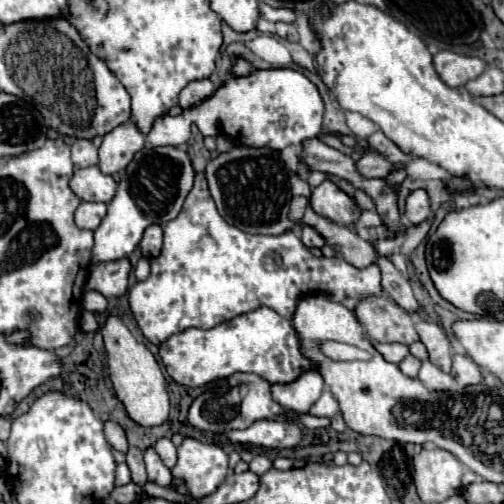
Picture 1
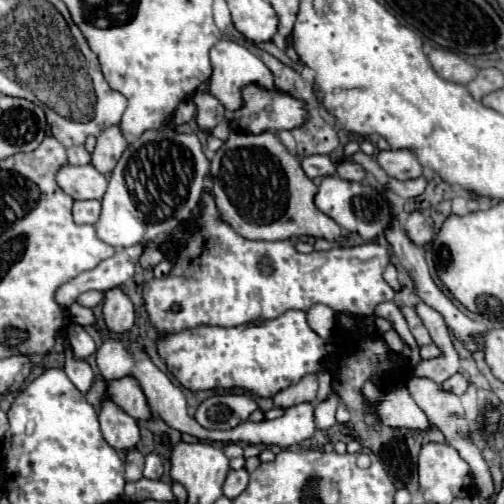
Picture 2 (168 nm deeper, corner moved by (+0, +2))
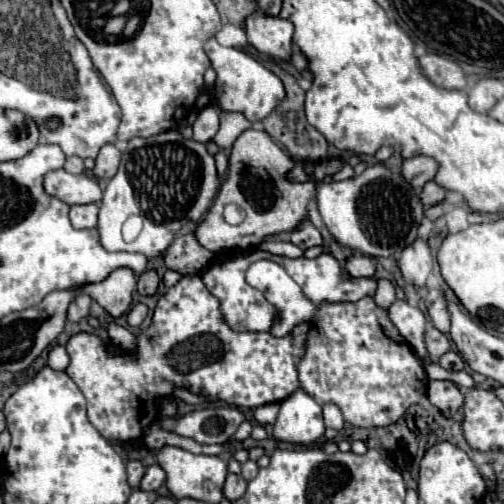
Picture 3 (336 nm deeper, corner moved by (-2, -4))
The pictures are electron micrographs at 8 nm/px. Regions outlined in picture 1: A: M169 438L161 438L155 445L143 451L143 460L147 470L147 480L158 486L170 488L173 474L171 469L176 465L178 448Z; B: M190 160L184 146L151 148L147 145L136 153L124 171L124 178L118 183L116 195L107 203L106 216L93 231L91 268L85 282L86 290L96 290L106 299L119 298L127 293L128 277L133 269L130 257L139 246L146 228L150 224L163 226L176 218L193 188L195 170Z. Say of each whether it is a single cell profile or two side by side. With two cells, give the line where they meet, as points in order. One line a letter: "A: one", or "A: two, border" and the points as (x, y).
A: two, border (153, 446), (161, 461), (170, 470)
B: two, border (129, 258), (126, 256), (91, 265)

